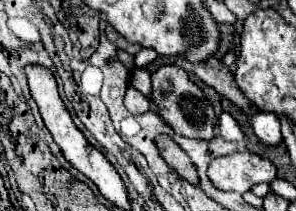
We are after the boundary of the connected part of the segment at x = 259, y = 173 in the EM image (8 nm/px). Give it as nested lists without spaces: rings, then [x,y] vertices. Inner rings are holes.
[[[235,152],[213,160],[207,174],[219,190],[245,194],[251,190],[253,184],[269,184],[277,176],[277,168],[271,160],[257,154]]]

